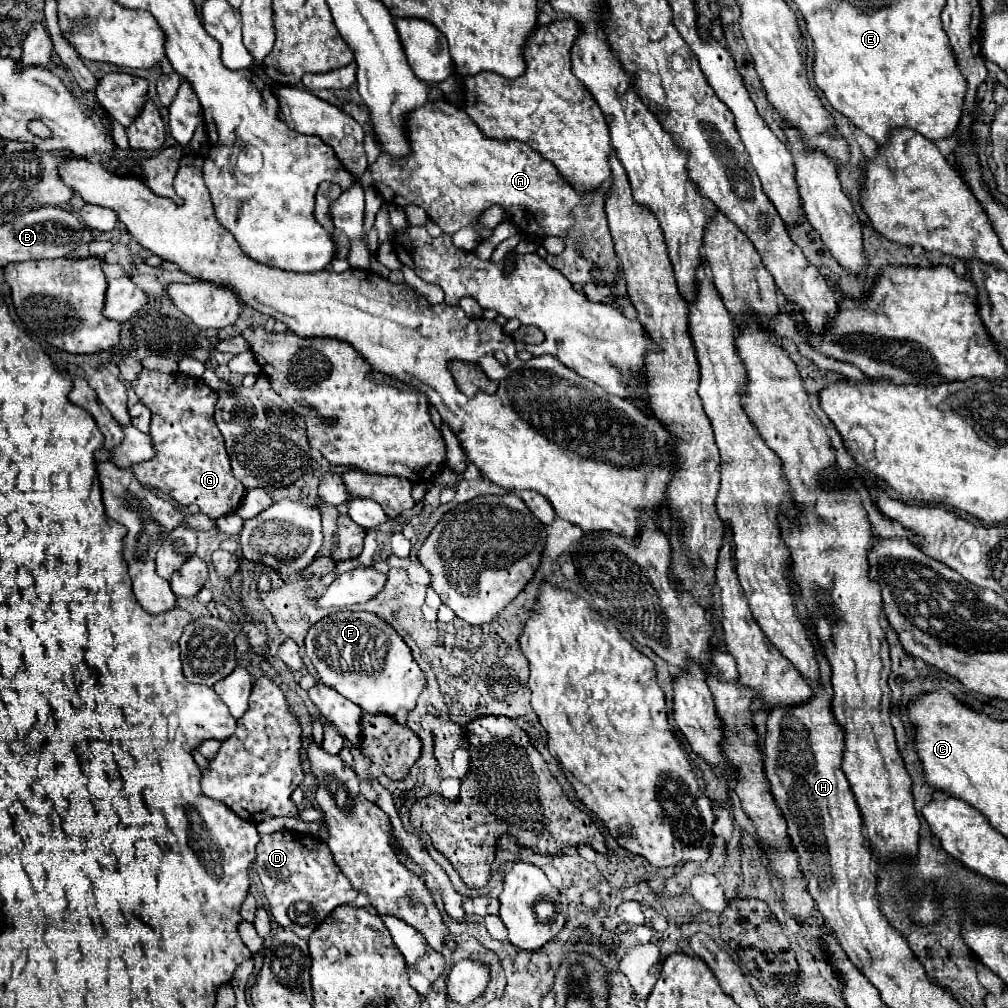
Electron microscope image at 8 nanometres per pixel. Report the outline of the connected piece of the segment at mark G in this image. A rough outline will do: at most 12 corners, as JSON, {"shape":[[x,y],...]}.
{"shape":[[144,369],[156,459],[140,483],[210,519],[236,513],[216,391]]}

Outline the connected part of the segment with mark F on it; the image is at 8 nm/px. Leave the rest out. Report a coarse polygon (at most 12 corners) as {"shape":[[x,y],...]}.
{"shape":[[332,613],[304,645],[364,711],[410,711],[426,675],[374,613]]}

